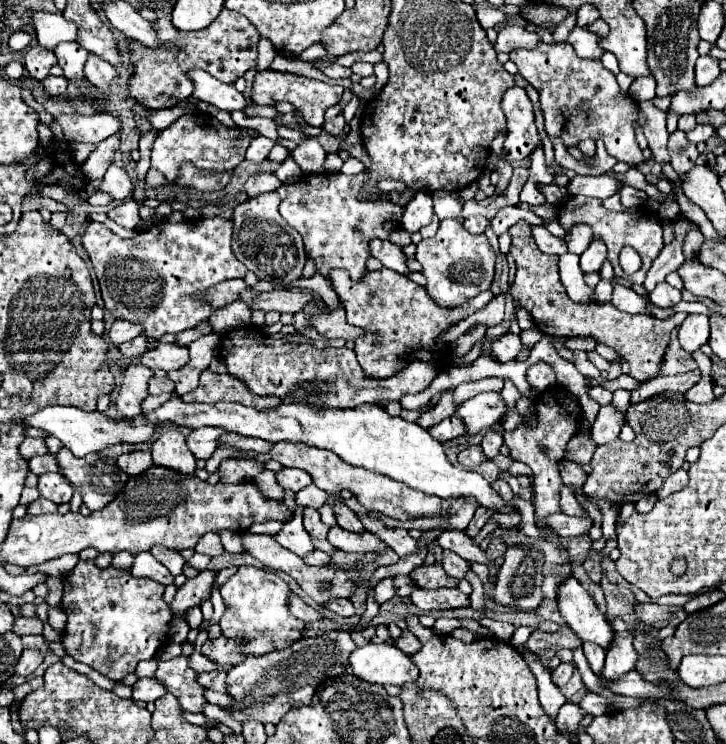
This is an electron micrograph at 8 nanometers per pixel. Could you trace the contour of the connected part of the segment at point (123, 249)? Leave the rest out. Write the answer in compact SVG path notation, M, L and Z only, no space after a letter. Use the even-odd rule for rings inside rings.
M207 218L201 224L193 220L187 220L185 224L159 222L149 232L139 232L135 238L125 240L115 236L103 224L91 222L81 238L81 244L95 268L105 310L109 310L115 318L141 324L145 328L145 336L163 336L193 328L213 314L213 308L201 298L201 292L217 282L245 278L247 268L231 252L231 230L233 222L223 218Z

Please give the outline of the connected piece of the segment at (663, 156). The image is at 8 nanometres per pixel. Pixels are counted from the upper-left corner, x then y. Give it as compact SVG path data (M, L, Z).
M651 100L641 102L639 106L647 118L647 122L643 124L643 134L649 140L649 148L653 152L653 158L659 164L665 164L665 162L669 162L669 154L667 154L669 132L665 128L665 112L659 110Z

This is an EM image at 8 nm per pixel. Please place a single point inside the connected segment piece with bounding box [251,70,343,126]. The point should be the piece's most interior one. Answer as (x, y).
(310, 97)

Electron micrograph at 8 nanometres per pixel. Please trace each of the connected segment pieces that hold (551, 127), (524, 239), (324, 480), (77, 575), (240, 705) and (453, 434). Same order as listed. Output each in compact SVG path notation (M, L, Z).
M543 42L533 50L513 50L509 56L517 64L519 74L529 84L533 84L533 88L539 92L539 104L541 104L545 132L547 132L549 140L561 138L563 144L569 148L569 146L577 146L581 140L587 140L587 138L591 138L591 140L601 138L605 142L607 152L615 158L643 158L643 152L635 140L635 128L633 128L633 124L639 120L637 102L619 90L615 76L609 70L605 70L599 60L579 58L573 52L573 48L569 48L569 44L565 44L565 42L561 42L561 44Z
M519 220L511 226L511 254L517 264L517 276L513 284L513 296L521 300L521 306L533 316L535 326L547 334L547 336L559 336L559 338L571 338L571 336L585 336L595 338L597 342L603 342L611 348L615 348L621 358L631 366L629 376L633 376L639 382L647 382L659 374L659 364L665 358L665 350L671 340L671 330L679 326L687 314L673 314L665 320L659 320L651 314L627 314L617 310L613 304L597 304L597 302L573 302L565 286L559 278L557 268L557 256L543 254L535 240L531 226L525 220Z
M277 444L271 448L269 456L287 468L301 468L309 472L309 476L313 478L313 484L329 494L339 494L341 490L349 490L369 512L379 512L395 520L413 520L413 518L441 514L441 500L437 496L429 496L421 490L413 490L379 472L371 472L365 468L345 464L337 454L329 450L309 448L305 444Z
M79 560L61 582L61 608L67 614L61 644L69 656L91 666L109 680L123 680L127 674L135 672L141 660L155 658L157 650L167 644L173 614L163 600L163 584L149 578L135 578L131 570L113 566L101 570L93 560Z
M325 632L317 638L301 638L297 642L293 642L291 646L283 648L283 650L273 650L265 656L249 656L245 662L233 666L227 672L227 694L235 700L235 710L229 712L233 720L237 722L247 722L247 720L255 720L261 724L277 724L291 708L299 708L311 702L315 690L319 688L319 684L323 680L329 678L337 678L341 674L345 674L347 666L349 666L349 654L355 650L355 642L351 640L349 632Z
M455 412L453 416L445 418L441 424L433 426L433 428L429 430L429 434L431 434L435 440L439 440L439 442L447 442L447 440L453 440L453 438L457 438L457 436L465 436L465 424L463 424L461 416Z

